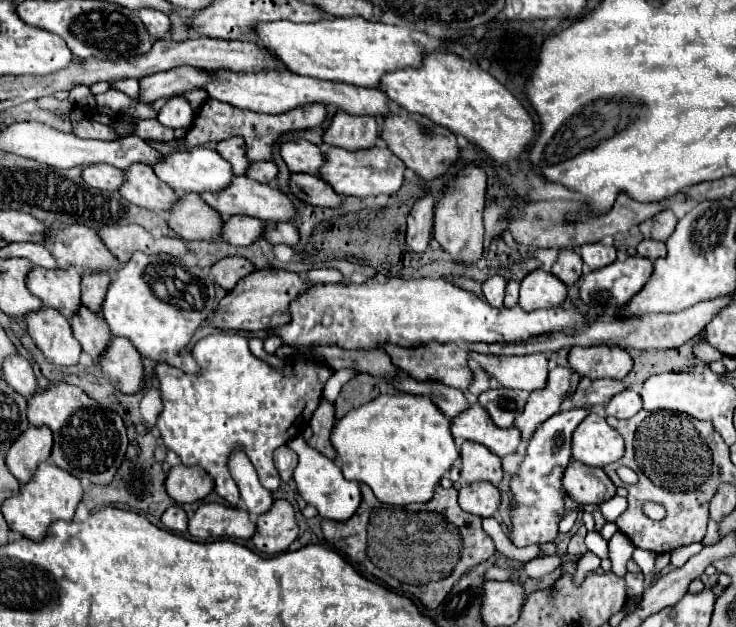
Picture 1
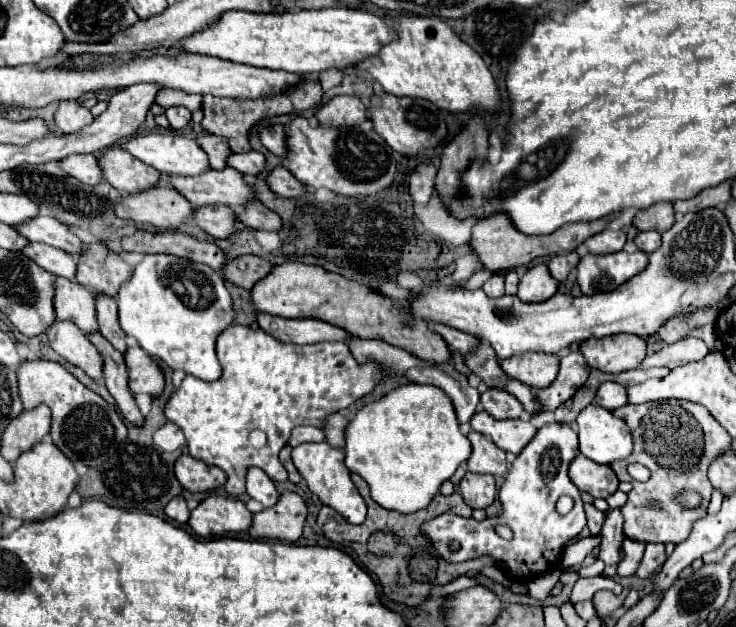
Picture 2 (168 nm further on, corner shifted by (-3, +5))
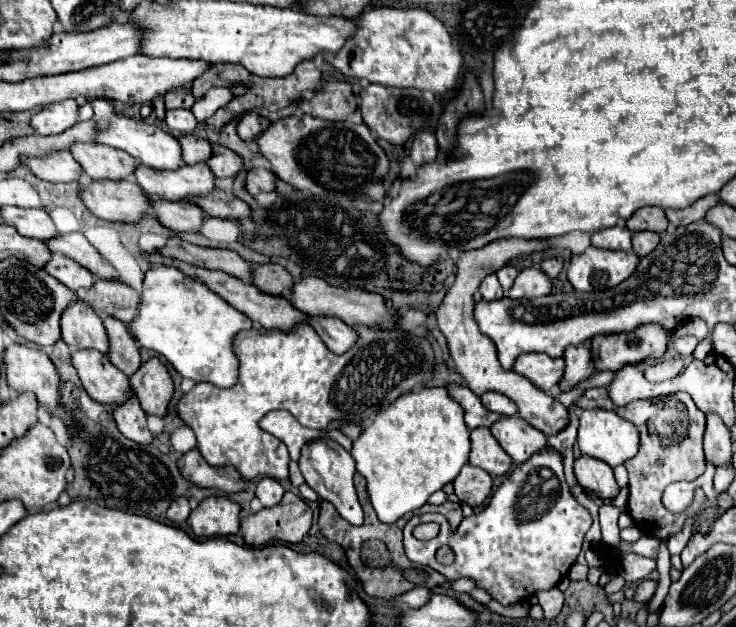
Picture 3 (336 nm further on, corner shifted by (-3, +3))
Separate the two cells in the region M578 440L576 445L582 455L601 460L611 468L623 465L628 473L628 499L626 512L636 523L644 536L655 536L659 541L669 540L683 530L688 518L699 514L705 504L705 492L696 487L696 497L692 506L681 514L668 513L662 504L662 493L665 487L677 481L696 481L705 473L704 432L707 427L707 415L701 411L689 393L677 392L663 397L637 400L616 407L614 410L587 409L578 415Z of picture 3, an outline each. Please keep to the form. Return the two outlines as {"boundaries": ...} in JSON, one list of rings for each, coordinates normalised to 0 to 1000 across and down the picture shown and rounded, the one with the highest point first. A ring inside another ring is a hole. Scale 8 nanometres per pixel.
{"boundaries":[[[[920,625],[901,633],[865,638],[834,652],[838,662],[865,681],[870,710],[865,726],[849,735],[853,754],[853,796],[851,817],[875,855],[890,855],[895,863],[909,861],[928,845],[935,826],[950,820],[958,804],[958,785],[946,777],[940,807],[925,820],[908,818],[899,804],[904,777],[920,767],[946,767],[958,754],[957,689],[961,662],[952,656],[936,627]]],[[[798,652],[785,662],[785,702],[783,710],[791,726],[817,734],[830,746],[841,743],[865,726],[870,710],[870,694],[865,681],[857,671],[838,662],[834,654]]]]}

